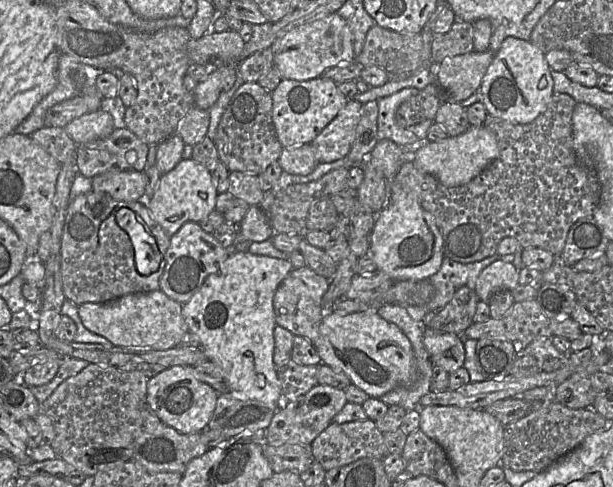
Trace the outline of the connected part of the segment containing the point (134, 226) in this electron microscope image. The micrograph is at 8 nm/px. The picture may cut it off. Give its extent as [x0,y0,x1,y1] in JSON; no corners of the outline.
[116,206,161,272]

